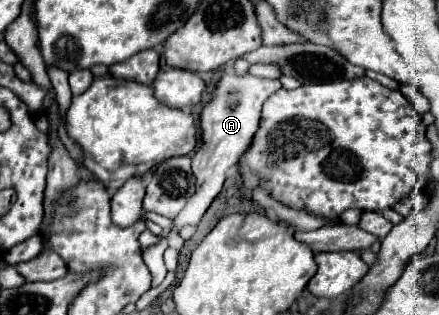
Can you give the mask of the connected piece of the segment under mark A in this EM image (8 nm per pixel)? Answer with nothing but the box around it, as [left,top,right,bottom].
[142,74,280,286]

